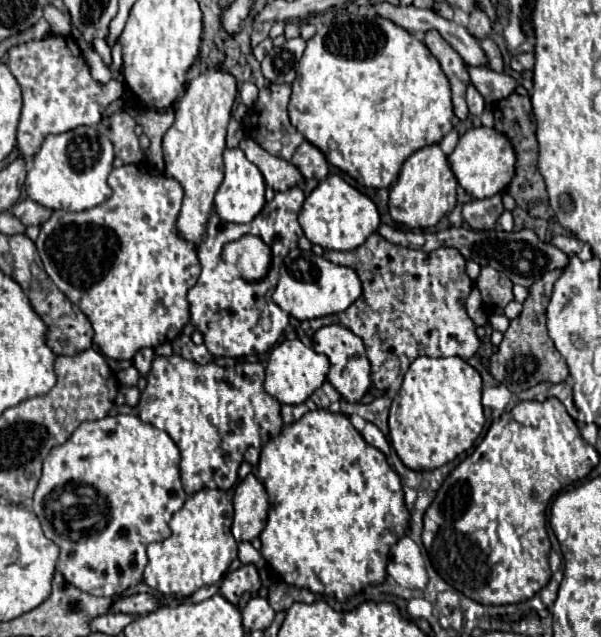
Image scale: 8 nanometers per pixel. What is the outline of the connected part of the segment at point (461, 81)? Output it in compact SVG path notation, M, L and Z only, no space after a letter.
M427 30L425 32L425 46L439 60L443 72L447 74L447 78L451 82L455 116L465 120L467 118L465 90L467 90L467 84L469 84L469 74L467 74L467 66L465 66L463 58L445 42L445 38L437 30Z

